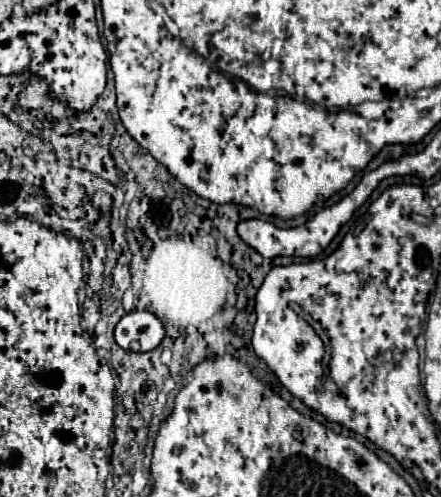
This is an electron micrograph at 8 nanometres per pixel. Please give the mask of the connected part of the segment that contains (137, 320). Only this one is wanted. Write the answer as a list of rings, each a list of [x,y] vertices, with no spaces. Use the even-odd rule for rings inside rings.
[[[130,311],[114,329],[116,343],[126,351],[152,351],[160,345],[162,337],[164,327],[150,311]]]

